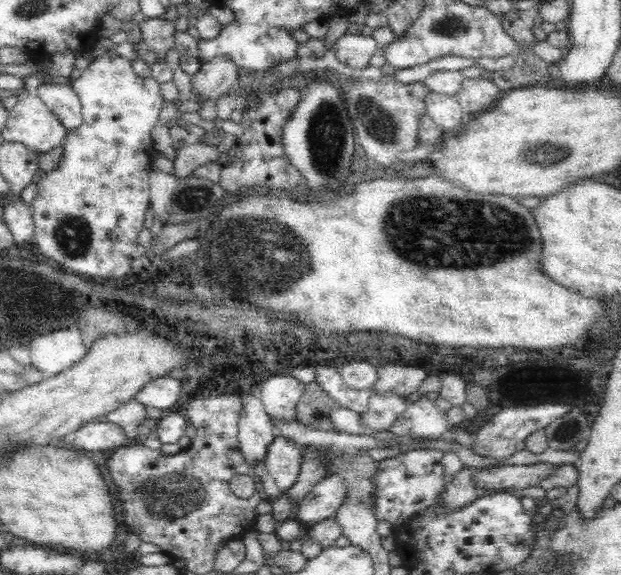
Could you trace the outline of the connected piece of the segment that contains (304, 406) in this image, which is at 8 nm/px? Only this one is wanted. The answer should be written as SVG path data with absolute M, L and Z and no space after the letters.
M314 381L306 386L305 392L296 406L294 420L309 429L327 432L342 431L336 428L330 418L332 410L339 407L341 407L340 404L332 400Z

